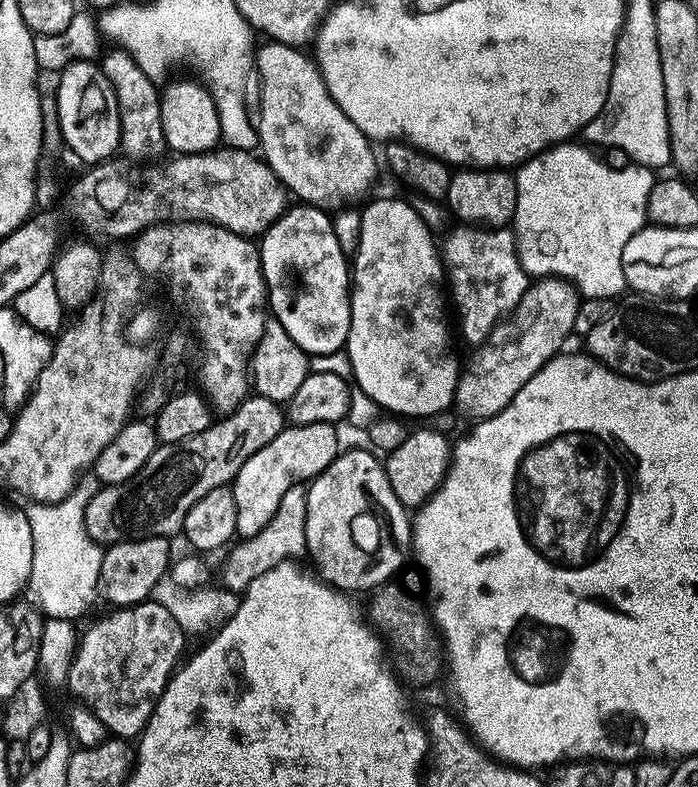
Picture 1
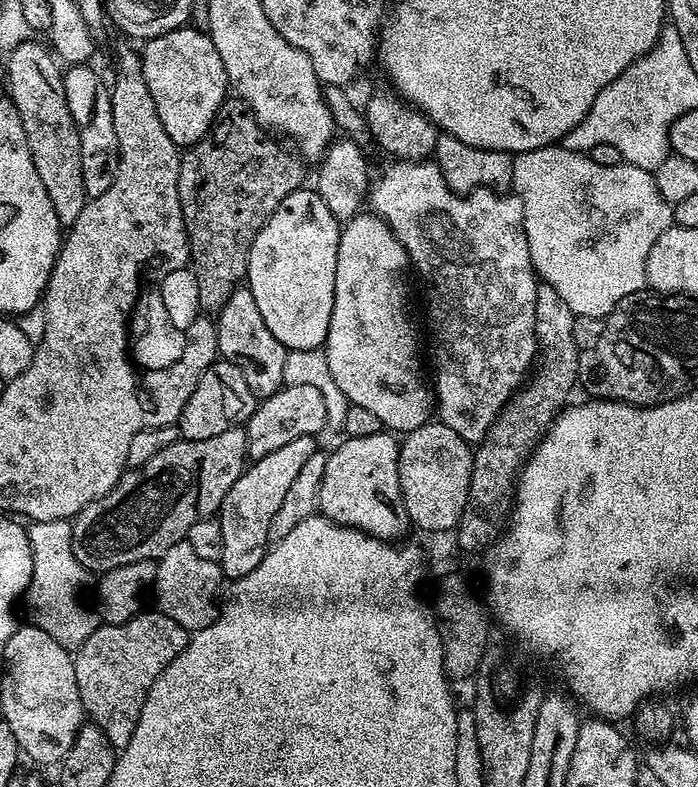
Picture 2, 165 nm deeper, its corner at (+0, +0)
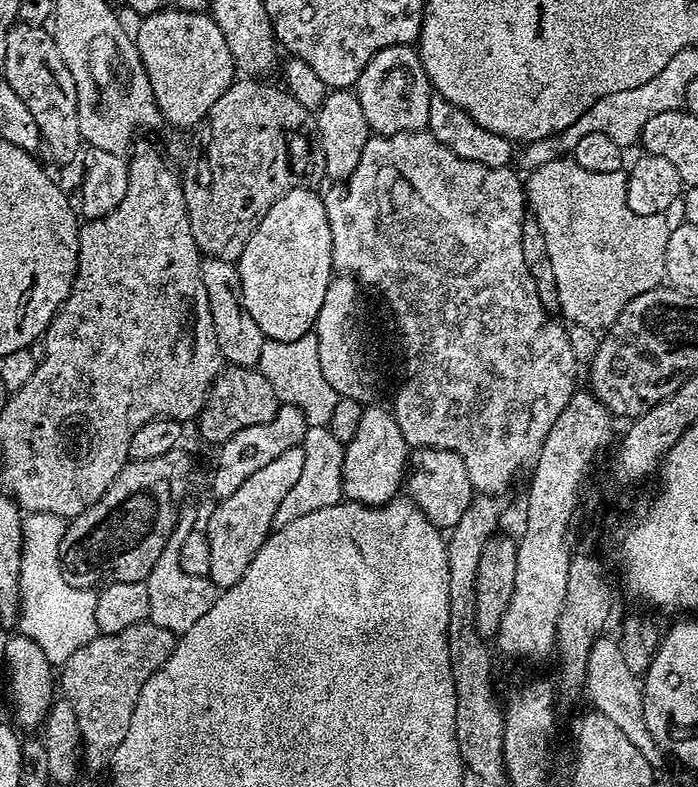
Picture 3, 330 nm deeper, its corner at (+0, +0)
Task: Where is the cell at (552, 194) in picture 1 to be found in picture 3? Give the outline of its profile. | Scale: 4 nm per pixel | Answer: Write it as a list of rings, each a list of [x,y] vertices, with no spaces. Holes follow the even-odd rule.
[[[557,158],[554,162],[546,162],[546,166],[538,166],[538,170],[527,173],[526,176],[526,204],[531,215],[535,216],[538,226],[542,226],[542,234],[546,234],[546,250],[550,250],[550,266],[554,268],[554,282],[558,286],[558,302],[560,312],[565,321],[581,324],[587,328],[607,330],[618,318],[623,310],[638,294],[646,294],[657,287],[665,279],[664,259],[666,258],[666,242],[670,231],[670,224],[664,216],[639,216],[630,210],[626,202],[627,175],[623,171],[614,174],[593,174],[591,170],[582,170],[571,158]]]

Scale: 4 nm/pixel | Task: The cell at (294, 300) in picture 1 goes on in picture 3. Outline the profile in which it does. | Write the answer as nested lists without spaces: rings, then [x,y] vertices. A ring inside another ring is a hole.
[[[310,188],[290,190],[262,218],[258,230],[246,242],[246,250],[240,255],[240,291],[244,309],[258,322],[268,340],[297,340],[313,331],[318,310],[322,310],[322,298],[334,279],[332,266],[332,239],[330,222],[326,218],[326,206],[323,199]]]

